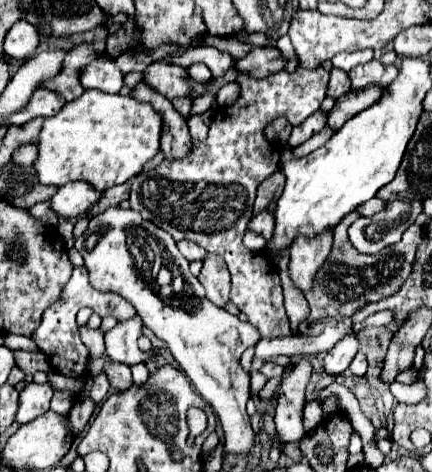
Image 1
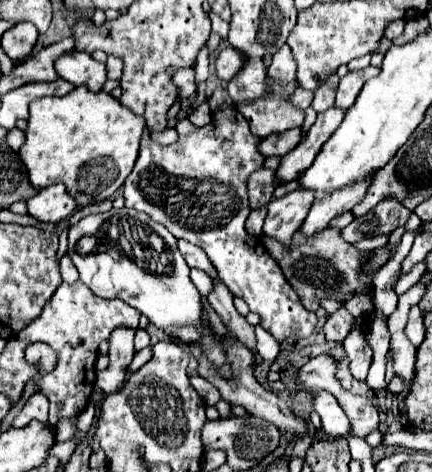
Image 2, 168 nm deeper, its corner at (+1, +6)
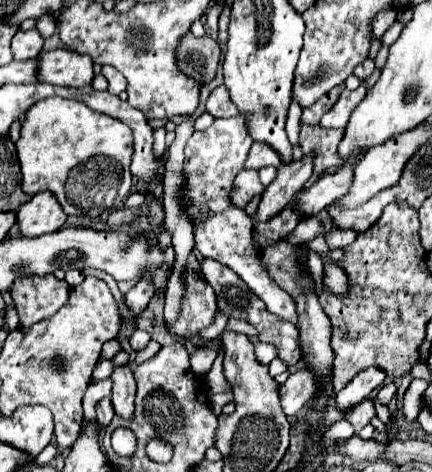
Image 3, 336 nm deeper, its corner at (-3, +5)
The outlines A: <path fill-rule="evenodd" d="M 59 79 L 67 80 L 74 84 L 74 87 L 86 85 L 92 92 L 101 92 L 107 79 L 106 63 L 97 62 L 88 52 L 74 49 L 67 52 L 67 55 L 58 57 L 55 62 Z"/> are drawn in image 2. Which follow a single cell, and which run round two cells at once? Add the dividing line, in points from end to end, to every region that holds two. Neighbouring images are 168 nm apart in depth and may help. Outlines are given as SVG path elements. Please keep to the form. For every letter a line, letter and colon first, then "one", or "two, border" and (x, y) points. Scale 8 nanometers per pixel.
A: one

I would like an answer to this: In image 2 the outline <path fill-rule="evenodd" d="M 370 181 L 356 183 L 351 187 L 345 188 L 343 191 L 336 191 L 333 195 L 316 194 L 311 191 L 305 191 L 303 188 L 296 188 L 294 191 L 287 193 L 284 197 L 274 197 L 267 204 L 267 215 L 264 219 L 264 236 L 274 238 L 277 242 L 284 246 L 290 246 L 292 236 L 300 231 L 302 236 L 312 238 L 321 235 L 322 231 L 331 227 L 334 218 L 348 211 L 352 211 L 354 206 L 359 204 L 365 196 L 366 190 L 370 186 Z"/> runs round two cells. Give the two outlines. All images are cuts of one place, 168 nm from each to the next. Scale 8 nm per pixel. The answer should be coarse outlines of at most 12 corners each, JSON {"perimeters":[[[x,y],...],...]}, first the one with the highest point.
{"perimeters":[[[371,179],[316,194],[299,228],[312,238],[362,201]],[[296,188],[267,204],[264,236],[290,246],[316,193]]]}

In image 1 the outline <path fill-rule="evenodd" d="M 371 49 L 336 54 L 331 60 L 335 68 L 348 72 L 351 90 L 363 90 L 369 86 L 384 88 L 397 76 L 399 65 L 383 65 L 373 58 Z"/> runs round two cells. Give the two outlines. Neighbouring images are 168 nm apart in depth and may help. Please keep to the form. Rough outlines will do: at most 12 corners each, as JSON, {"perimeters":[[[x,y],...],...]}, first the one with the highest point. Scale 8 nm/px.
{"perimeters":[[[371,49],[336,54],[335,68],[350,72],[352,68],[374,60]],[[379,60],[348,72],[351,90],[384,88],[397,76],[399,65]]]}

